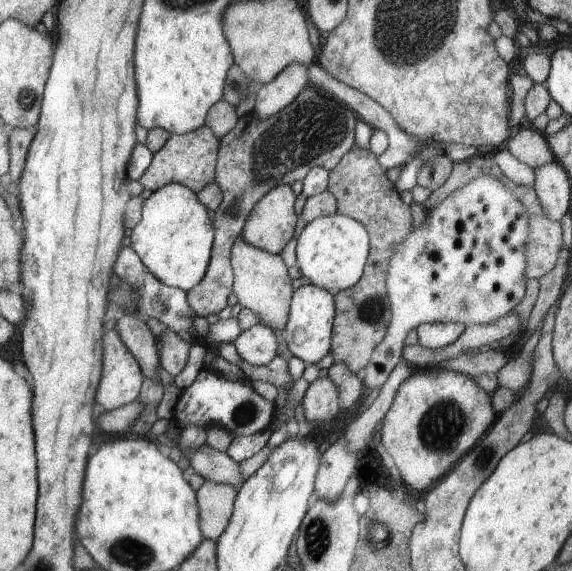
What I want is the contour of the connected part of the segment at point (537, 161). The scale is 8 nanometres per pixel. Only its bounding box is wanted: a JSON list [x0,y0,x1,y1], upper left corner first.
[505,127,553,170]

